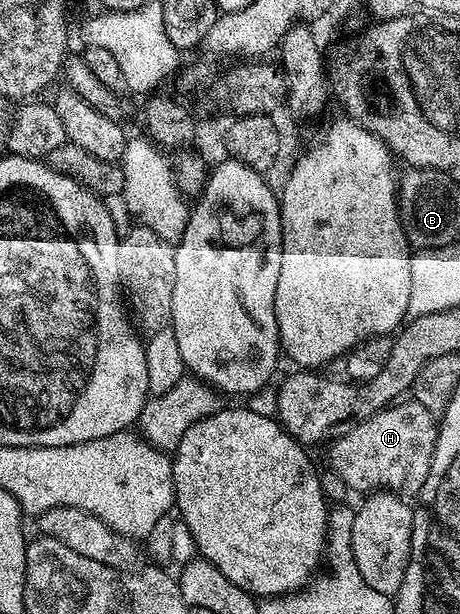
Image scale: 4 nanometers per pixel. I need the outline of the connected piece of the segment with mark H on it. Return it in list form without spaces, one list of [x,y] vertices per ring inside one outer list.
[[[399,400],[368,420],[361,421],[350,433],[337,438],[329,446],[330,465],[348,488],[355,489],[361,495],[375,491],[417,495],[422,492],[432,467],[438,442],[438,426],[436,418],[424,411],[418,401]]]

